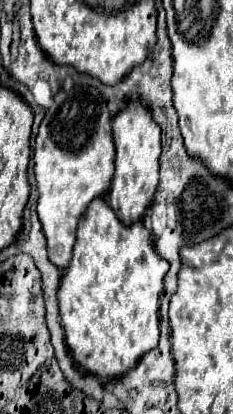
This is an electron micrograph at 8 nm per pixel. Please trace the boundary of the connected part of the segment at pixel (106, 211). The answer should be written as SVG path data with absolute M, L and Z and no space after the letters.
M95 198L77 226L77 240L73 246L73 258L63 274L59 286L59 312L61 326L65 330L65 344L85 372L97 378L117 378L135 368L143 354L153 350L159 342L159 296L163 294L163 276L167 274L167 262L155 254L151 232L143 222L125 226L105 198Z

